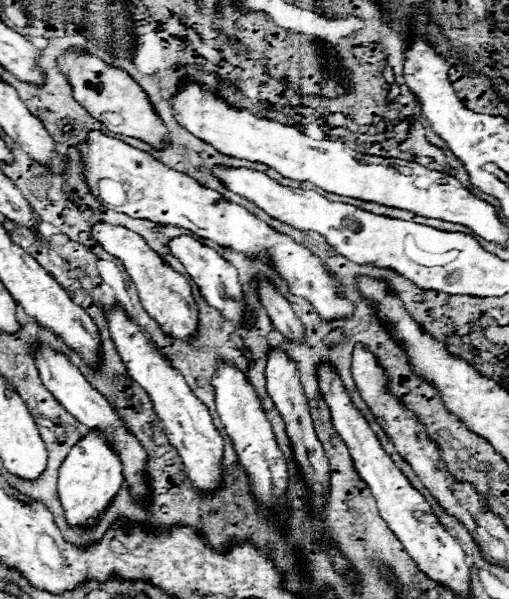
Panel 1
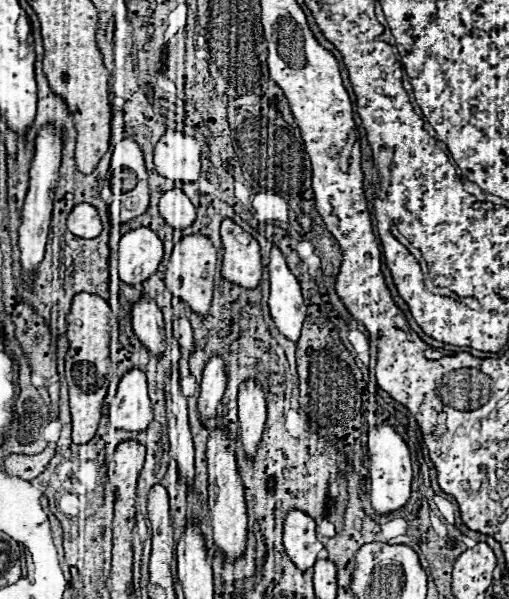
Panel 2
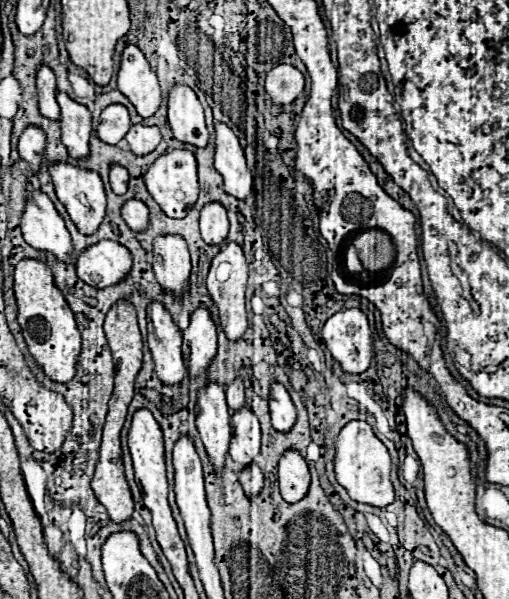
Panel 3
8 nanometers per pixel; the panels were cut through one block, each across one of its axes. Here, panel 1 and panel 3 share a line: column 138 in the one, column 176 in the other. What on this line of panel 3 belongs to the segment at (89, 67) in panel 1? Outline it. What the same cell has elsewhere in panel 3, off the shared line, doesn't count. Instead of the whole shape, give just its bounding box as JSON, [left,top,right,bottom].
[168,86,210,148]

